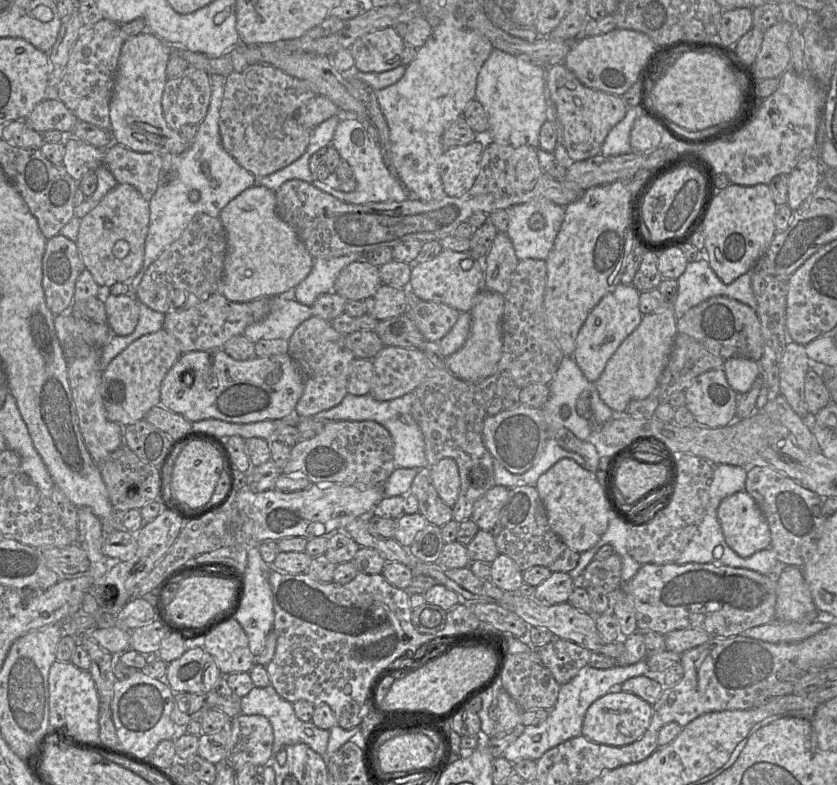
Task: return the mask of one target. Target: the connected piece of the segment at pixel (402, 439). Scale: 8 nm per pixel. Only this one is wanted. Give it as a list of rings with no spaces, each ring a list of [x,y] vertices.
[[[410,392],[393,400],[379,401],[368,395],[356,396],[347,394],[335,407],[321,411],[309,419],[316,422],[326,421],[375,421],[388,430],[393,440],[394,464],[397,468],[425,468],[428,465],[425,454],[423,434],[411,415],[415,395]]]

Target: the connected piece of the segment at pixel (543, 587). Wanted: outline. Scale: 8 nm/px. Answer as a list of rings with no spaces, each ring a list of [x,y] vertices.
[[[552,572],[550,577],[535,587],[532,595],[535,600],[552,605],[564,603],[575,588],[575,580],[566,572]]]

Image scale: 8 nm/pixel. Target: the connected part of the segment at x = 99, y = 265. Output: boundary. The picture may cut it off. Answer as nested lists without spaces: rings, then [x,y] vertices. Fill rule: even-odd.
[[[118,184],[88,214],[80,219],[75,241],[85,269],[100,287],[130,282],[144,260],[145,240],[150,222],[149,201],[132,185]]]

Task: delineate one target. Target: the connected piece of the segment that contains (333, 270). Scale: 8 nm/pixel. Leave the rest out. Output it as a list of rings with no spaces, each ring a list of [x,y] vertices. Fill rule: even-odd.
[[[362,253],[317,258],[310,274],[290,294],[297,302],[311,307],[319,296],[334,291],[335,281],[346,266],[360,260],[363,260]]]

